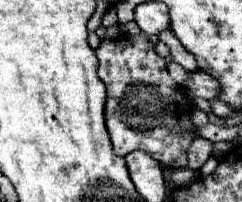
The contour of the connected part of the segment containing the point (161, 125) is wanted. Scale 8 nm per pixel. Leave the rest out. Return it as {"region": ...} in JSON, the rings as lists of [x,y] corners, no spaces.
{"region":[[[144,34],[120,36],[116,40],[102,40],[96,48],[100,62],[98,74],[106,84],[106,128],[118,156],[134,150],[150,154],[164,166],[186,166],[186,150],[196,138],[196,128],[190,120],[190,104],[184,96],[170,100],[174,94],[174,80],[166,70],[166,60],[154,50]]]}

